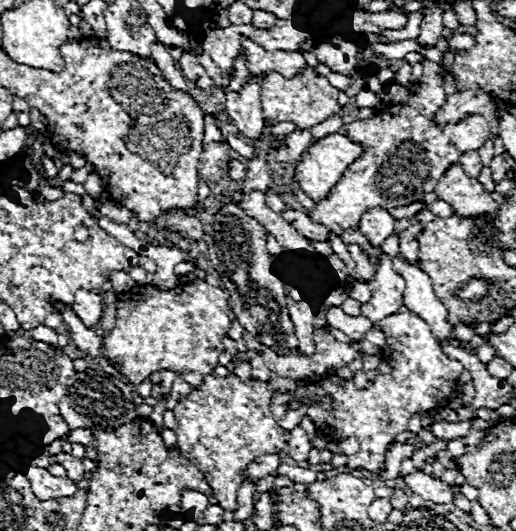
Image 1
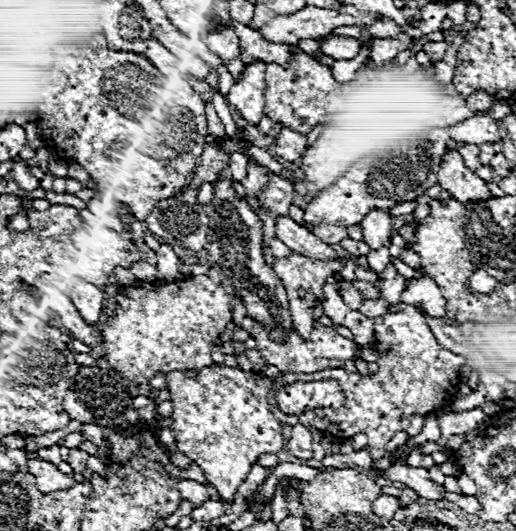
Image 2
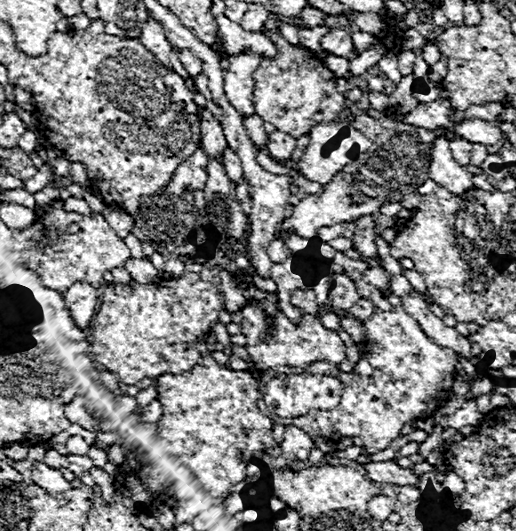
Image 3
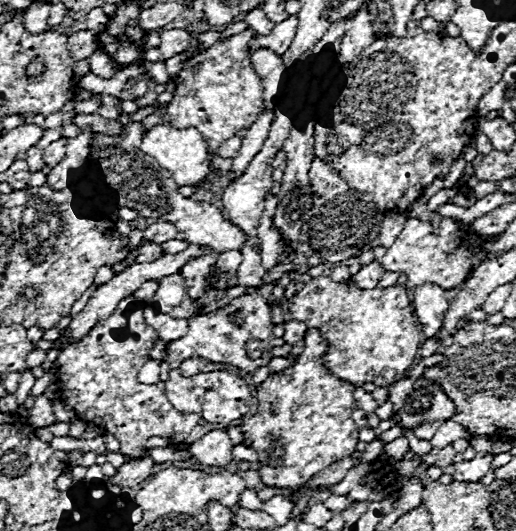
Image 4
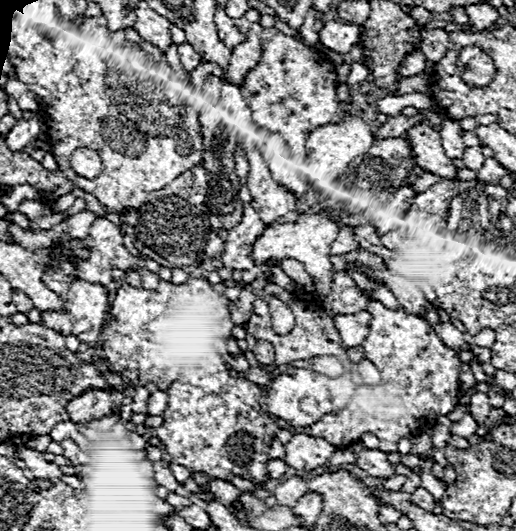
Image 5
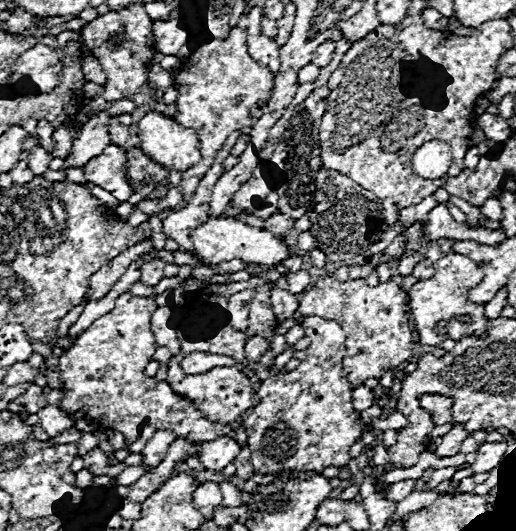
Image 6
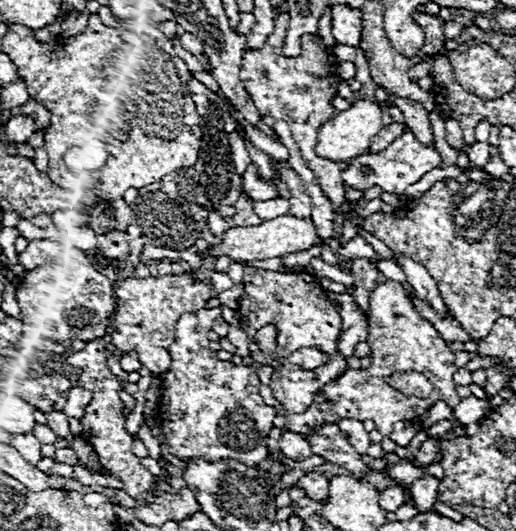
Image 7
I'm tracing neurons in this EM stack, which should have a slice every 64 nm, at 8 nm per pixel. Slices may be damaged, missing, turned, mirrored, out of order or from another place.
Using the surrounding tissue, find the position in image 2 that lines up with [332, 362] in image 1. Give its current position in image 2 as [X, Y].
[334, 358]

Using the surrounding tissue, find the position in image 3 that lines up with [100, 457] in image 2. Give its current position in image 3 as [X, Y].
[102, 465]

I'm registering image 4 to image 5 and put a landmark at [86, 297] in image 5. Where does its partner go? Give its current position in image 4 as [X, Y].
[433, 295]

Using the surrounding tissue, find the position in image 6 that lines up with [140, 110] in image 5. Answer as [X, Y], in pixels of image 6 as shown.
[379, 108]

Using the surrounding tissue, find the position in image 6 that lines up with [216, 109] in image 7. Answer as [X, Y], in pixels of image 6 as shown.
[301, 115]

